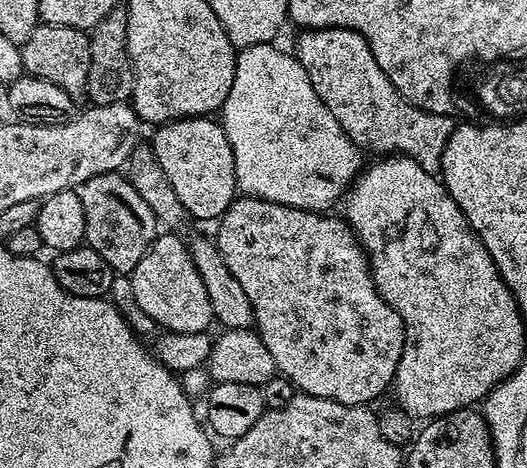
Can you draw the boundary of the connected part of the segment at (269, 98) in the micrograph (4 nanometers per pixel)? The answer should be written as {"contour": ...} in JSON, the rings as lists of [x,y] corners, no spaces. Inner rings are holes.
{"contour":[[[274,43],[251,45],[242,49],[235,57],[235,73],[233,74],[233,86],[229,89],[229,98],[225,98],[221,109],[221,123],[225,134],[229,138],[229,146],[233,150],[233,162],[235,163],[235,187],[244,196],[260,196],[263,200],[284,204],[290,208],[304,208],[310,212],[326,213],[327,208],[334,200],[342,201],[346,197],[350,187],[355,183],[355,177],[359,175],[364,167],[364,153],[358,144],[354,144],[348,136],[343,133],[337,118],[329,114],[329,106],[317,98],[317,90],[313,90],[313,82],[309,82],[309,74],[305,74],[305,66],[301,66],[299,59],[290,51],[282,52],[275,48]]]}

